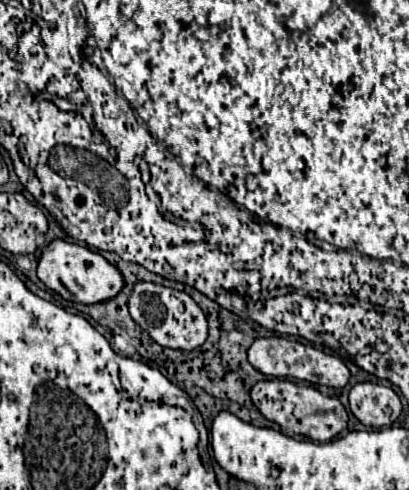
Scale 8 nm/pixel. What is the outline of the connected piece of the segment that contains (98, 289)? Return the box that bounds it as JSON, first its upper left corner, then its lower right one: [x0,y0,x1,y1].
[38,239,124,303]

